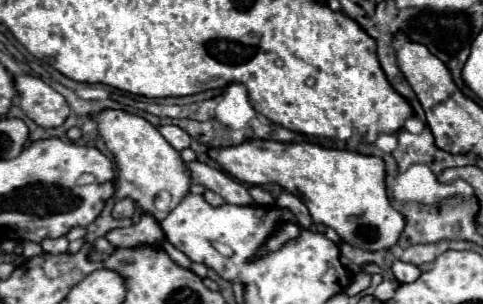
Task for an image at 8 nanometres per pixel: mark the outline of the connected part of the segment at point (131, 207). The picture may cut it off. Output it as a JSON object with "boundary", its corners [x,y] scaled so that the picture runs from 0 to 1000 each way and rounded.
{"boundary":[[[248,655],[232,681],[232,714],[236,720],[269,720],[277,694],[282,694],[282,668],[273,655]]]}

